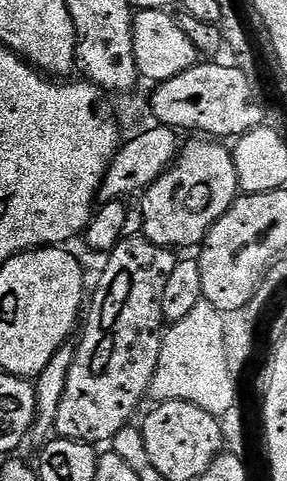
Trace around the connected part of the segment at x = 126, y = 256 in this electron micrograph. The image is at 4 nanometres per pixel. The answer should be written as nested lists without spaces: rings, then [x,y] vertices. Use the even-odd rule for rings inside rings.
[[[143,234],[122,238],[108,253],[106,260],[109,261],[97,280],[97,289],[91,292],[87,319],[80,333],[81,344],[76,345],[71,374],[67,374],[67,390],[63,394],[63,402],[59,402],[55,432],[60,439],[78,440],[94,446],[101,446],[104,440],[105,443],[111,442],[115,434],[119,434],[119,430],[123,430],[134,419],[137,407],[147,400],[153,375],[159,366],[161,338],[167,327],[167,321],[163,318],[163,290],[167,290],[167,282],[174,279],[177,256],[174,249],[159,246]]]

